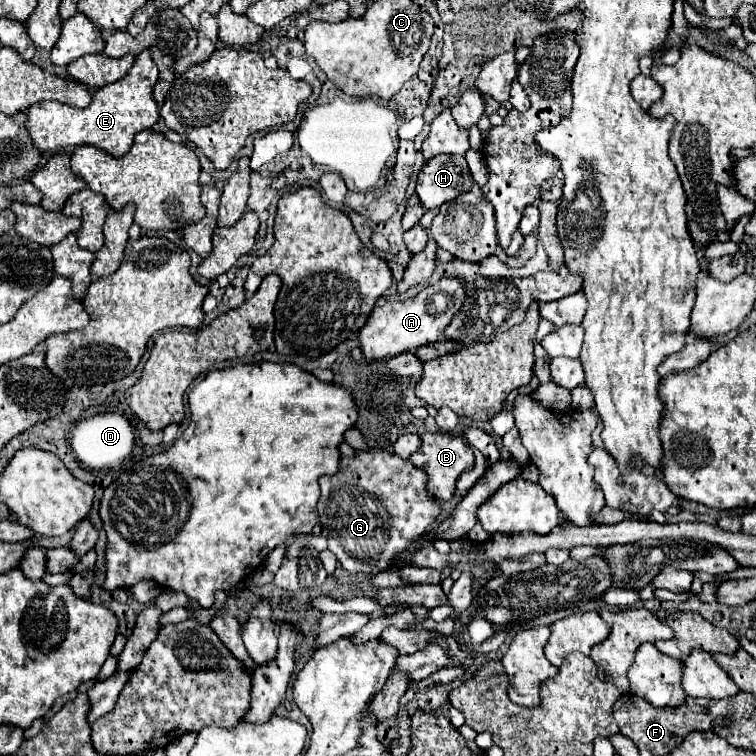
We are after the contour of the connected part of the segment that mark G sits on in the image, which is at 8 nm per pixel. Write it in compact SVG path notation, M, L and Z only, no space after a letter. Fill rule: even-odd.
M382 448L356 450L350 458L340 458L336 474L320 476L320 500L318 514L322 534L328 538L328 550L336 554L340 566L352 574L378 574L396 566L420 566L444 570L448 566L442 554L434 546L418 548L406 554L410 542L424 538L436 518L440 518L440 506L428 494L428 474L422 468L390 454ZM350 492L350 504L346 494Z

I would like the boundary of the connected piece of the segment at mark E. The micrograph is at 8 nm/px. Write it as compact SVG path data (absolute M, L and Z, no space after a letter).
M144 50L136 56L134 66L128 70L124 78L120 78L114 84L102 86L98 92L94 92L90 106L86 108L72 108L62 102L38 102L28 108L28 130L42 152L58 152L58 150L70 150L74 146L96 146L100 150L106 150L112 156L124 156L132 140L138 132L150 128L158 122L158 106L154 102L152 90L158 82L158 68L152 62L150 50Z

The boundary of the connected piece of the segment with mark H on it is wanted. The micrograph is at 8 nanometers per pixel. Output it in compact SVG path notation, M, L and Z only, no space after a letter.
M464 156L432 158L424 164L416 180L416 196L424 210L434 210L474 186Z

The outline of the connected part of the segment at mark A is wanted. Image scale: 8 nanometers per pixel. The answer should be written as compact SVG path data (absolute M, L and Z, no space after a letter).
M442 278L440 282L426 286L414 298L408 300L388 300L376 306L368 316L366 324L358 330L360 350L366 360L384 360L402 352L414 352L418 346L438 342L444 328L450 324L452 316L462 308L466 300L466 284L458 278Z

